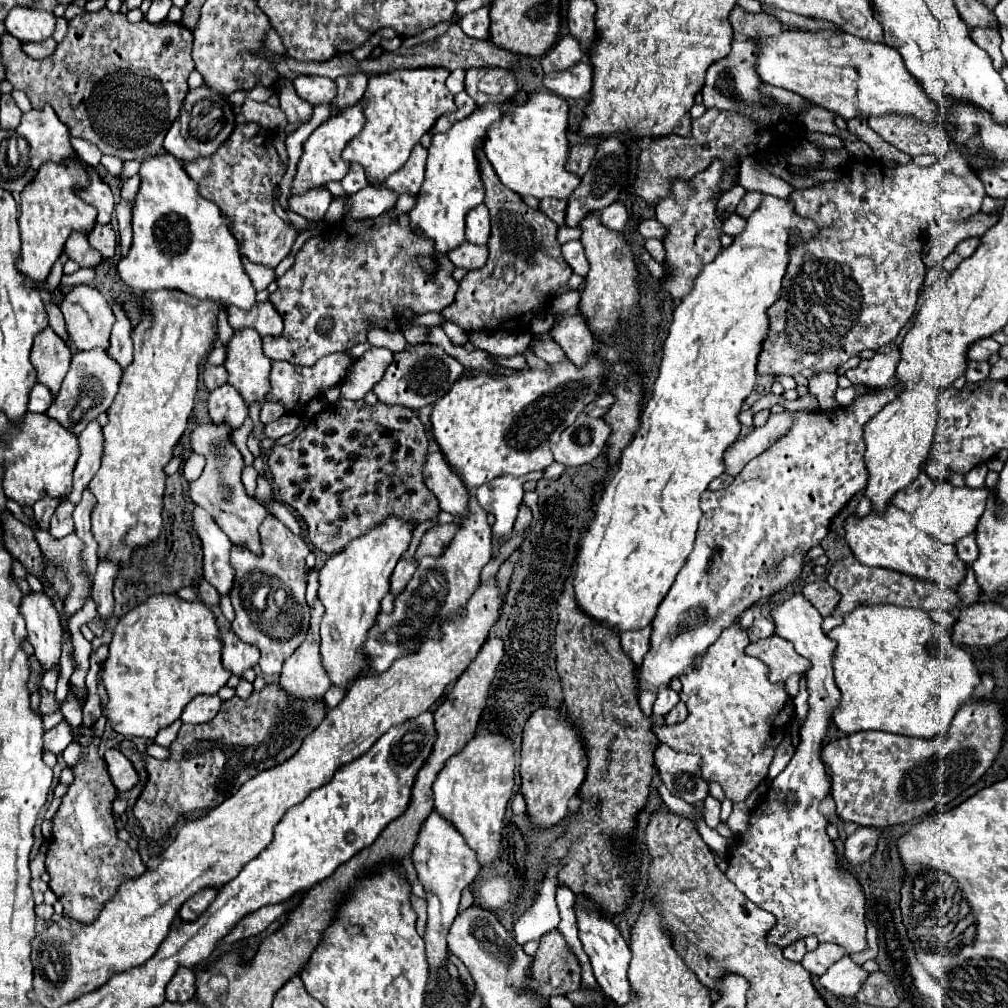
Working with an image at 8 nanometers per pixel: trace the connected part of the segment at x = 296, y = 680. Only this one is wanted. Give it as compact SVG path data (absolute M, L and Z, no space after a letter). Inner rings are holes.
M315 601L311 609L311 627L307 633L307 639L301 643L301 647L285 661L279 685L289 693L293 699L303 701L321 701L325 695L325 689L331 687L331 681L321 667L319 657L319 621L321 621L323 609L319 601Z

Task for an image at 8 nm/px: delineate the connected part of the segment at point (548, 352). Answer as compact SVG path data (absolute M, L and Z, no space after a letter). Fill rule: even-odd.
M539 341L533 345L533 353L541 359L545 359L547 363L563 363L567 361L567 355L565 351L555 343L555 341Z

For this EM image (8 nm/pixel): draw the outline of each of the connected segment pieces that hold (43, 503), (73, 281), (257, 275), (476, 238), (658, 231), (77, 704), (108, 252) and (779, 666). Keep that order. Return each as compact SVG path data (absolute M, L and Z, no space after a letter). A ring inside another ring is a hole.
M51 495L43 497L41 501L37 501L37 503L33 505L33 511L35 511L37 523L39 523L43 529L49 527L49 519L51 519L51 515L55 513L55 507L57 507L57 505L59 505L57 497L51 497Z
M80 268L71 275L63 275L62 286L75 286L79 284L93 284L95 282L95 270L91 268Z
M241 256L245 273L251 277L251 283L257 291L265 291L271 281L275 281L275 271L271 267L255 267L255 263L247 261L247 257Z
M485 203L477 205L475 209L471 209L465 217L465 239L477 245L485 245L489 239L489 209L485 207Z
M645 219L645 221L639 223L639 233L643 235L643 239L649 239L649 237L663 239L665 237L665 227L657 219Z
M69 686L66 700L61 707L61 712L65 720L72 727L79 727L82 723L82 708L85 701L79 699Z
M97 223L93 233L89 235L89 245L97 251L101 251L103 259L109 259L115 255L115 247L117 247L117 237L111 225L101 225Z
M777 635L751 643L745 653L759 657L769 667L769 681L773 683L785 683L791 675L803 675L811 667L811 663L789 645L789 641Z

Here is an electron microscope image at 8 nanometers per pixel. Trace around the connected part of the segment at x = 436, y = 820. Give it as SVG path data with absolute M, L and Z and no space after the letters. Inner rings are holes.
M431 813L425 821L425 825L419 831L419 839L415 843L415 849L411 853L411 859L417 869L417 877L425 887L425 901L429 903L429 917L425 925L425 949L427 949L427 963L429 963L429 977L427 977L427 993L433 993L439 981L439 969L447 963L447 933L449 925L457 917L457 907L461 899L461 891L473 883L477 877L481 865L477 865L475 853L465 845L463 837L445 821L439 817L439 813Z

